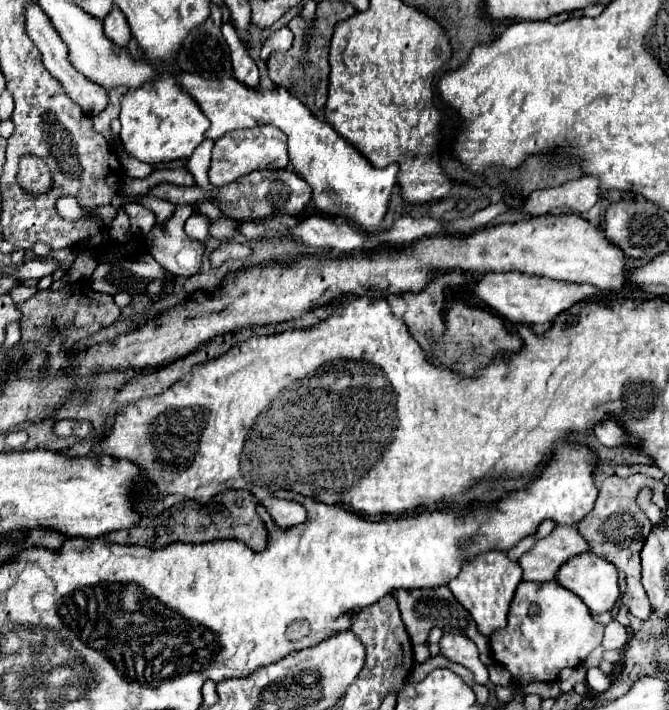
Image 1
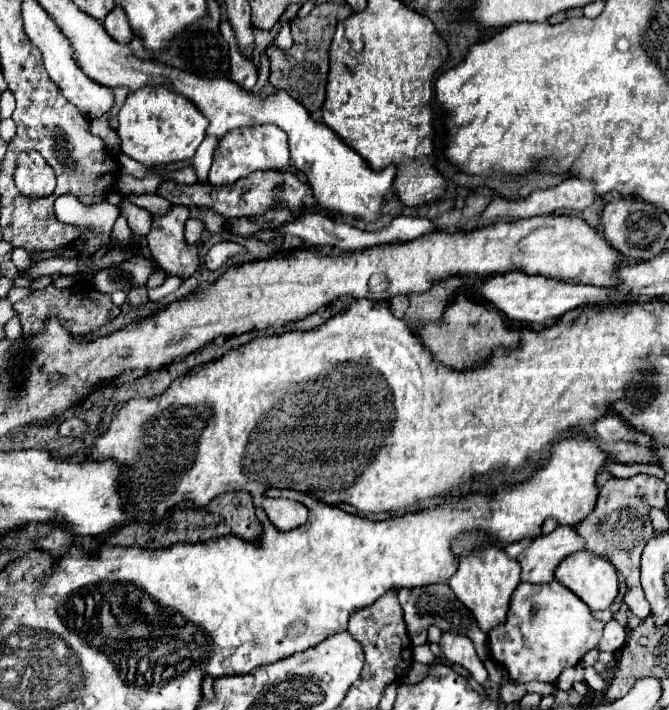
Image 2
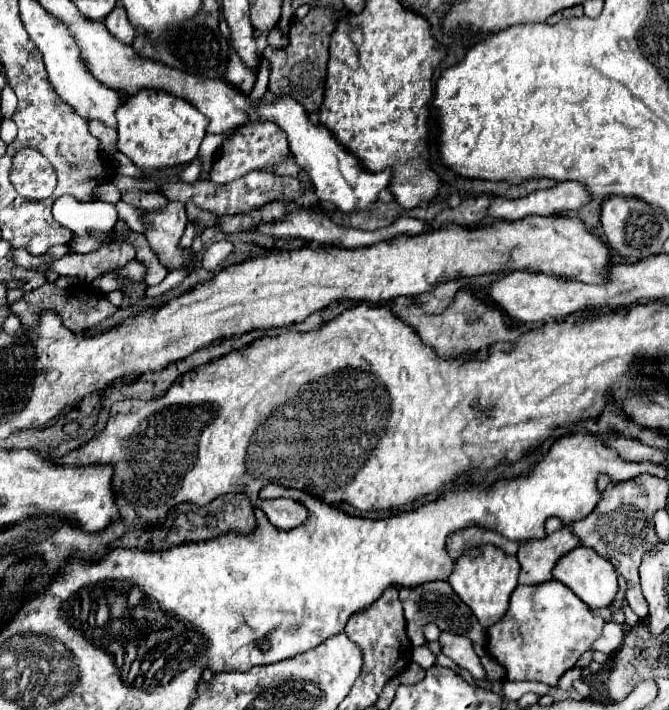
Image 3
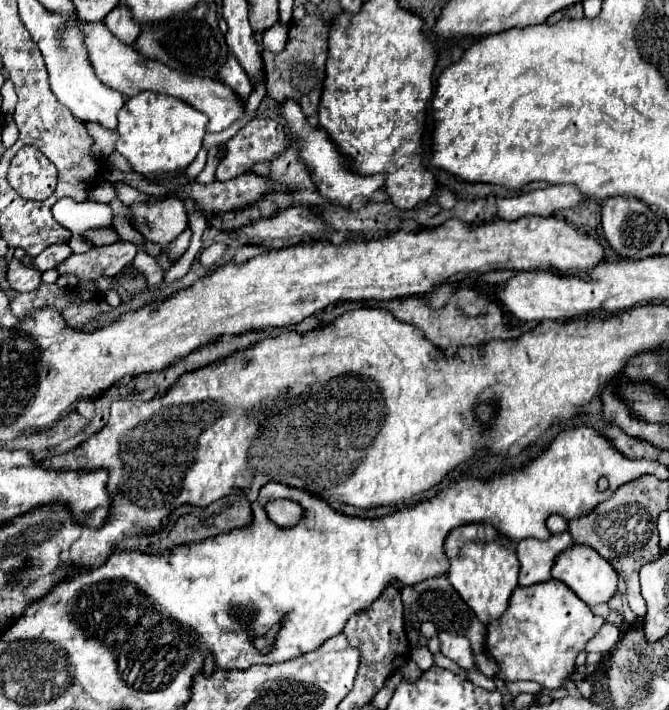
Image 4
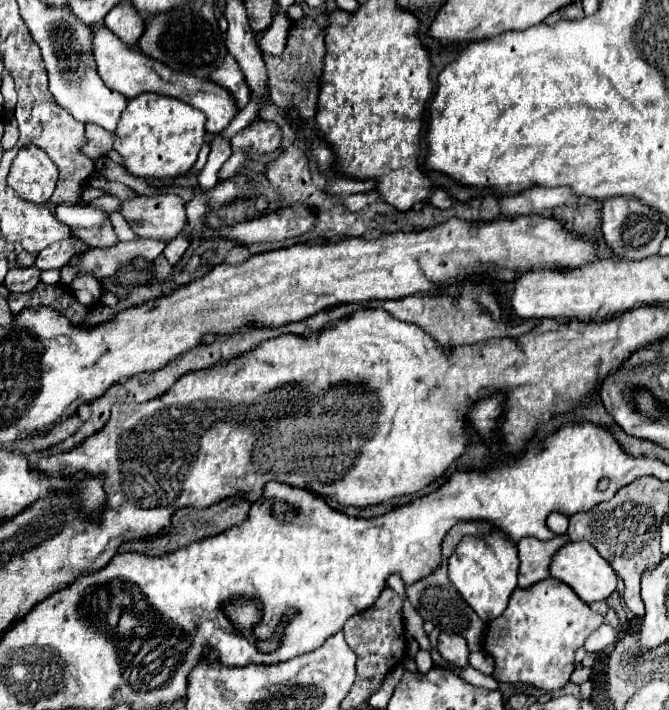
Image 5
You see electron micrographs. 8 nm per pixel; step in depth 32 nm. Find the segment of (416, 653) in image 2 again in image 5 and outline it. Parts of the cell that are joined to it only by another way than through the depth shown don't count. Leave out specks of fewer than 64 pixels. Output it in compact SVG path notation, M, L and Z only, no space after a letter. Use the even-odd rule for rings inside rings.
M420 650L420 652L414 656L414 662L421 674L426 674L426 672L432 668L432 656L430 656L428 650Z

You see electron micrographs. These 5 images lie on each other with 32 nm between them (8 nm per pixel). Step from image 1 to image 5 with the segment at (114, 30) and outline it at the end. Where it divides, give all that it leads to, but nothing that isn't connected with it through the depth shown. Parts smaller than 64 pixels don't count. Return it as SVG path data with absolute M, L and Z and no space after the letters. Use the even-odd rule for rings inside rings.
M128 2L116 4L104 18L104 26L112 30L124 44L134 46L144 32L144 22L136 16L136 10Z

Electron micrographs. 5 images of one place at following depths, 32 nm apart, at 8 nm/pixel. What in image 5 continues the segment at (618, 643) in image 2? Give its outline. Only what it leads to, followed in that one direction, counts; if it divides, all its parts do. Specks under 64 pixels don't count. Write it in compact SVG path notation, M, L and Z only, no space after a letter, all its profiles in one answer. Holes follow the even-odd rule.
M602 624L584 644L586 652L604 652L606 648L614 646L618 640L618 630L614 630L610 624Z

